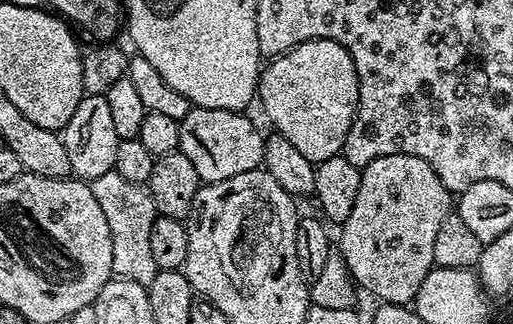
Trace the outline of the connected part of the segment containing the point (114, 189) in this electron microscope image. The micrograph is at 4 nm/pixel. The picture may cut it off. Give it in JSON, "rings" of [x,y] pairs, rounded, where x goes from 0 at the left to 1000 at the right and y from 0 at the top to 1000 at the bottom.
{"rings":[[[226,528],[193,543],[175,559],[179,602],[193,627],[201,667],[209,676],[216,707],[218,741],[218,827],[226,855],[255,861],[288,889],[306,849],[306,818],[296,799],[294,775],[294,691],[306,670],[298,611],[283,574],[255,568]]]}

